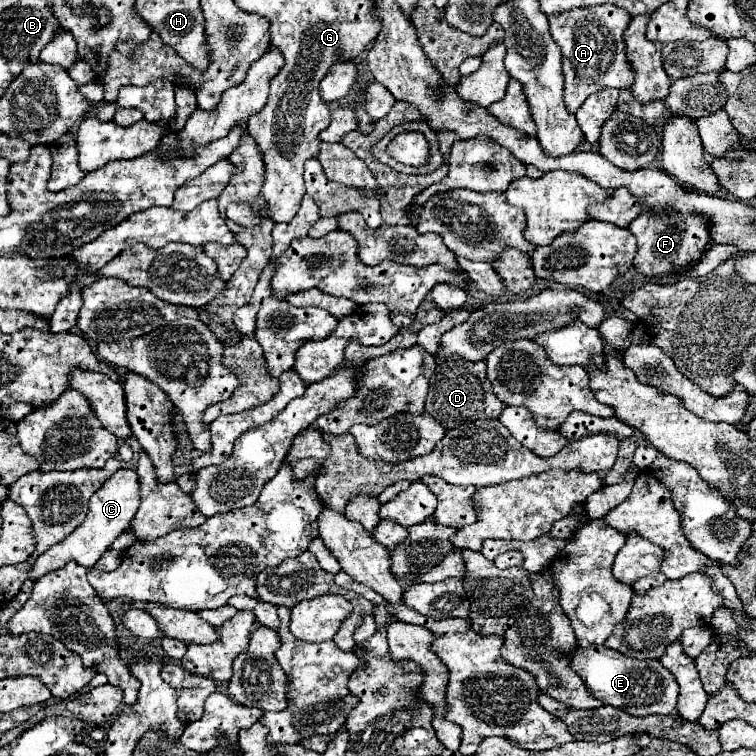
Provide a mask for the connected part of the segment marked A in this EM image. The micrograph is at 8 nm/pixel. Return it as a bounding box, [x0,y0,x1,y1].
[548,4,634,112]

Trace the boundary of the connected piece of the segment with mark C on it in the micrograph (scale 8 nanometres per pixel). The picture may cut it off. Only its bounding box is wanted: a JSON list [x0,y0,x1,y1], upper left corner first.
[26,468,140,580]

